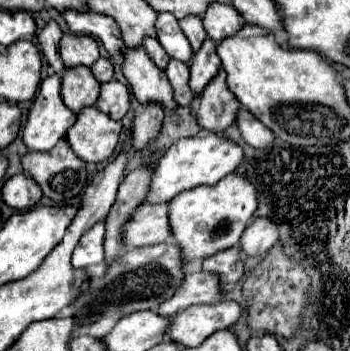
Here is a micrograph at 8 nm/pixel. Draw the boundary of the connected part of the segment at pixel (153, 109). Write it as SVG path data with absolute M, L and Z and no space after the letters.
M158 103L144 105L144 111L138 113L134 119L134 147L136 149L144 149L152 141L156 141L156 137L160 133L162 117L164 117L162 105L158 105Z

